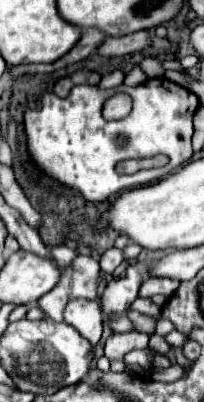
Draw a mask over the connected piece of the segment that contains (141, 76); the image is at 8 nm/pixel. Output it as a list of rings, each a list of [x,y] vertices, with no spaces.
[[[135,65],[132,70],[125,76],[124,84],[128,86],[137,86],[147,80],[147,76],[140,69],[139,65]]]

